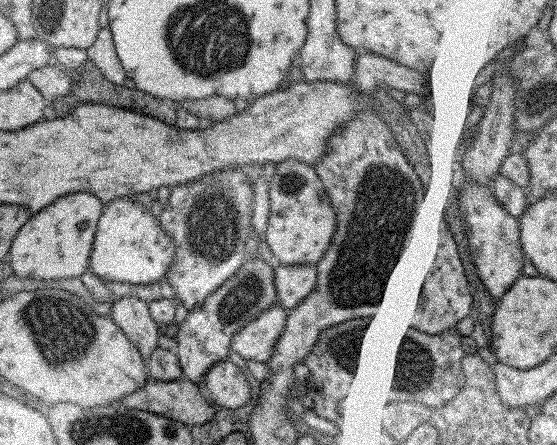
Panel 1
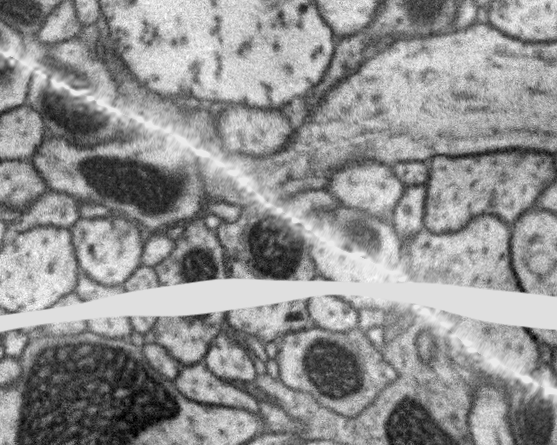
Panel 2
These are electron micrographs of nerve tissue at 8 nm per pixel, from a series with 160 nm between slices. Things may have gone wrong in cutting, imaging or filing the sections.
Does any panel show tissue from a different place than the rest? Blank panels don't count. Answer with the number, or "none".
none

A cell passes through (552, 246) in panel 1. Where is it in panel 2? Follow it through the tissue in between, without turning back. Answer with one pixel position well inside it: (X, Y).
(550, 257)

